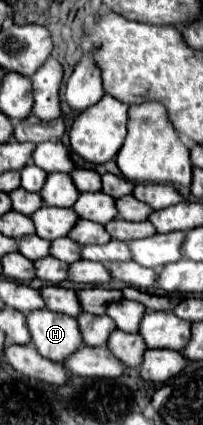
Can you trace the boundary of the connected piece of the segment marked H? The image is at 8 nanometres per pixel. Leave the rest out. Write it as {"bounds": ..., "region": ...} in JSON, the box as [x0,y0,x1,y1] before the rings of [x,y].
{"bounds":[27,308,83,362],"region":[[[47,308],[35,310],[27,314],[27,326],[37,352],[55,362],[63,362],[83,344],[77,320],[67,314],[51,312]]]}

